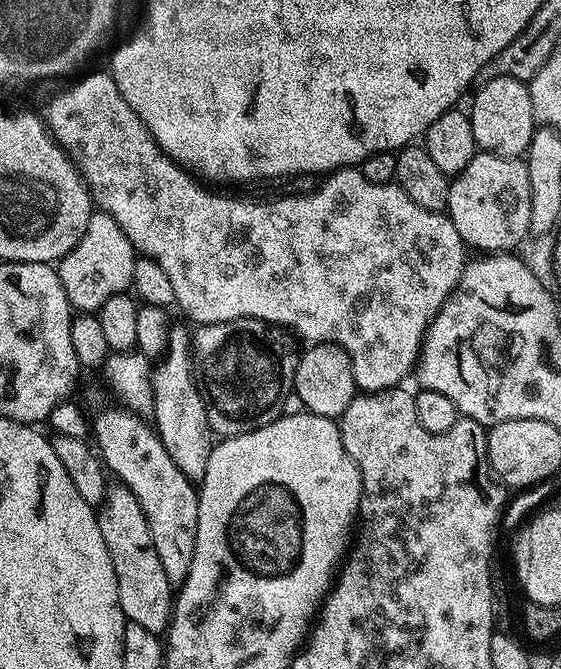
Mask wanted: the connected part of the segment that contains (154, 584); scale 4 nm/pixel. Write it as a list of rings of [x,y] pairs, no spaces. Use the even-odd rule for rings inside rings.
[[[113,487],[104,498],[98,519],[106,550],[110,550],[110,558],[114,562],[118,602],[124,611],[125,621],[157,634],[167,633],[168,625],[172,623],[174,585],[166,578],[166,570],[162,570],[162,561],[158,558],[158,550],[154,550],[154,538],[150,534],[146,514],[142,514],[142,506],[138,506],[138,498],[134,498],[128,488]]]

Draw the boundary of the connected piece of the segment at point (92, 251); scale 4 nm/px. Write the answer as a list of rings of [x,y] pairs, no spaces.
[[[99,210],[93,211],[90,222],[86,222],[86,234],[82,234],[82,238],[78,238],[78,246],[74,246],[74,250],[70,250],[58,261],[62,290],[66,290],[69,304],[80,312],[95,313],[102,306],[102,302],[106,302],[106,298],[119,292],[128,292],[132,286],[137,259],[137,250],[130,242],[130,238],[126,238],[126,234],[122,234],[122,226],[118,226],[118,222],[114,222],[114,218],[110,214]]]

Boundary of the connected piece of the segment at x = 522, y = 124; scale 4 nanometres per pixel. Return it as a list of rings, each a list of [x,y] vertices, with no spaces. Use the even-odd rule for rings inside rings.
[[[495,76],[492,80],[483,81],[475,92],[470,115],[477,149],[499,156],[523,157],[530,146],[532,133],[538,127],[537,118],[532,112],[528,84],[512,76]]]

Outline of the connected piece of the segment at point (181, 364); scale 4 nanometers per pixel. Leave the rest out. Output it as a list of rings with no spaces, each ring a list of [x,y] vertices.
[[[168,329],[168,346],[164,355],[151,369],[153,400],[150,411],[156,415],[154,427],[160,436],[166,454],[170,454],[174,466],[186,474],[193,482],[203,480],[206,474],[206,462],[214,447],[214,433],[208,421],[208,404],[206,403],[194,375],[192,366],[192,332],[189,329]]]

